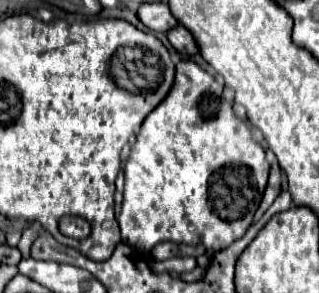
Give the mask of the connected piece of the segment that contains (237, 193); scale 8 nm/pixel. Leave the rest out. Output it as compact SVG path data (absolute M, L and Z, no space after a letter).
M182 61L176 65L176 81L168 97L144 119L124 167L126 187L118 217L122 241L138 253L148 253L164 241L186 245L196 245L198 241L208 253L216 253L238 241L252 225L252 217L266 189L270 165L262 145L252 139L248 125L236 117L222 93L222 85L210 73L194 61Z

